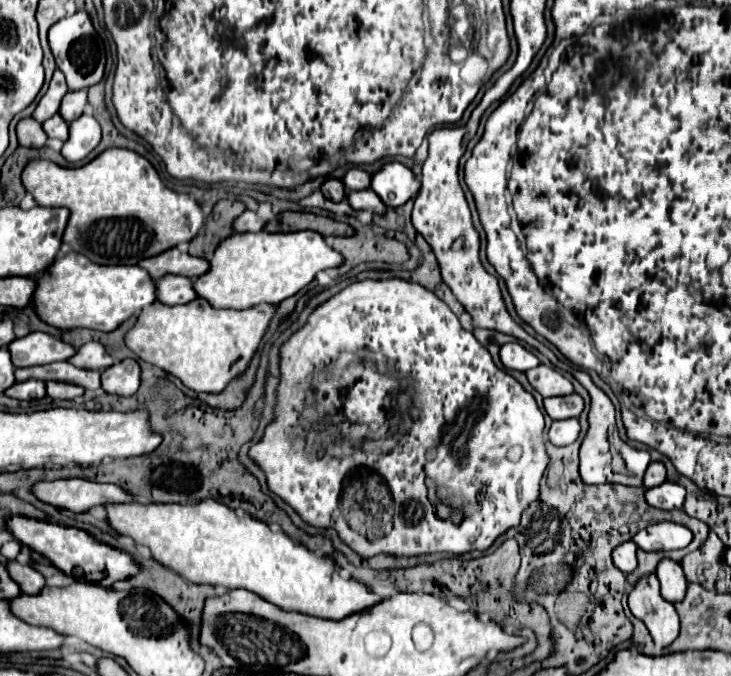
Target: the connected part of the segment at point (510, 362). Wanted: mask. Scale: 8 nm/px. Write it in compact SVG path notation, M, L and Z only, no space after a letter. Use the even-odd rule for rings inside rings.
M520 343L502 345L500 361L506 369L514 369L514 371L528 371L540 363L538 357L534 353L530 353L528 349L524 349Z

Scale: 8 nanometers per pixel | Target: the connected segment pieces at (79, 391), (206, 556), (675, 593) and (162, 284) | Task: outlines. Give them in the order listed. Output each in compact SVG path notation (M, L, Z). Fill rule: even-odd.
M48 381L46 383L46 395L52 399L74 399L74 397L84 395L84 389L78 385L70 385L70 383Z
M202 499L200 503L192 505L118 503L118 505L108 505L106 515L108 515L108 525L116 533L128 535L134 539L136 545L148 547L158 563L164 563L164 567L172 567L172 571L178 571L178 575L184 575L184 579L192 583L222 585L226 589L248 589L284 611L296 611L322 619L342 619L366 607L372 607L372 603L382 601L366 585L340 577L336 573L332 559L310 553L306 547L294 543L284 531L280 529L272 531L264 521L258 521L254 517L238 519L232 509L212 499Z
M662 559L656 567L656 577L660 581L660 593L666 601L670 603L676 603L676 601L682 601L684 599L684 593L686 593L686 577L684 577L684 571L682 567L672 561L672 559Z
M164 275L162 279L156 279L156 301L166 305L182 305L192 299L196 299L192 279L180 275Z

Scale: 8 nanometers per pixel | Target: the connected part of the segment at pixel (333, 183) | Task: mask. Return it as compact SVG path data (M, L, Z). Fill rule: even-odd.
M328 179L328 181L324 181L322 193L324 193L326 199L332 199L332 201L344 201L344 199L346 199L346 187L344 187L344 183L338 181L338 179Z

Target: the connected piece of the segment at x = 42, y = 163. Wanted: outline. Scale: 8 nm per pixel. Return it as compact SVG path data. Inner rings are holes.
M106 149L88 165L76 169L58 167L46 159L34 159L24 167L22 183L34 197L36 205L66 207L70 211L62 243L100 265L136 265L146 257L164 253L182 241L190 241L204 227L204 215L198 203L188 195L180 195L164 187L156 169L144 157L128 149Z

